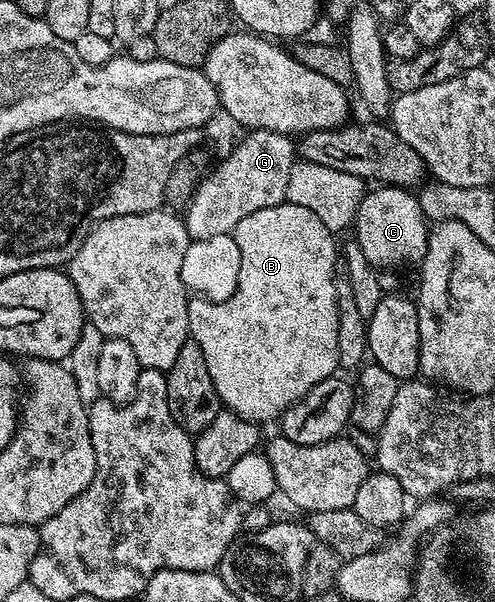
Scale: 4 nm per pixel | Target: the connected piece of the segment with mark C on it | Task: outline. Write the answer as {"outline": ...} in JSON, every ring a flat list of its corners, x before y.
{"outline":[[388,185,366,190,357,210,356,227,355,242,359,249,363,249,363,257,367,257,378,272,397,271,400,267,416,268,427,253,431,227,420,208,418,196,412,190]]}

